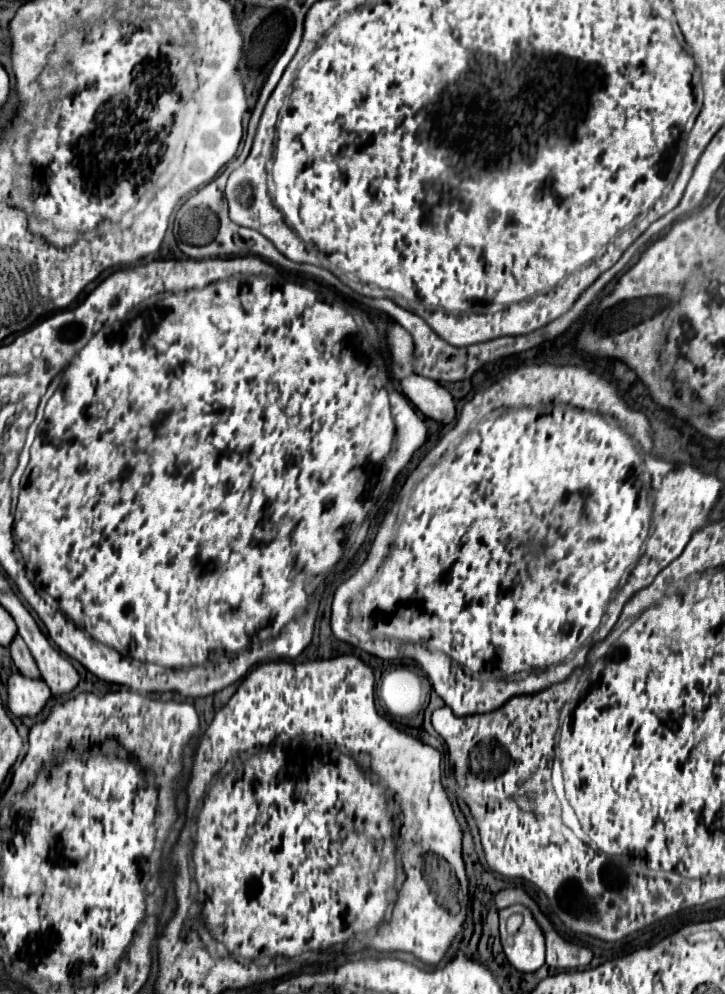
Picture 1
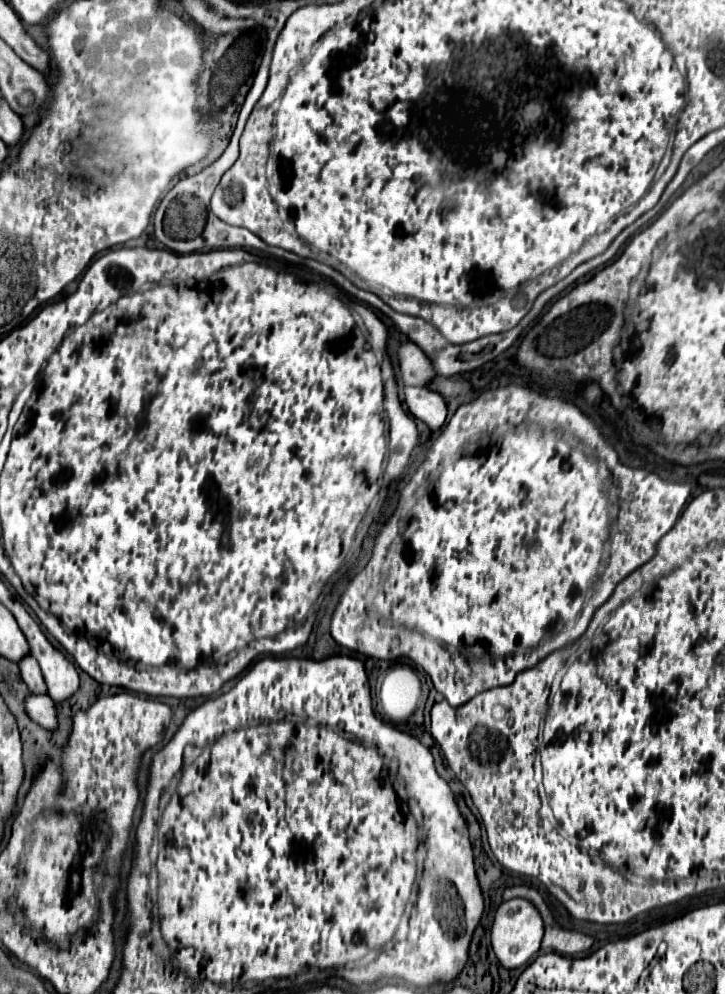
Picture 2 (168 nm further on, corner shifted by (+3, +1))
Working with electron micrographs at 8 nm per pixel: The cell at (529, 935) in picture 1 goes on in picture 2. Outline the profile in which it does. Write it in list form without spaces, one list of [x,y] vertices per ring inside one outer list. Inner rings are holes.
[[[511,899],[499,905],[491,927],[491,945],[503,967],[517,969],[521,965],[527,965],[539,953],[541,939],[543,939],[543,921],[533,903],[525,899]]]

